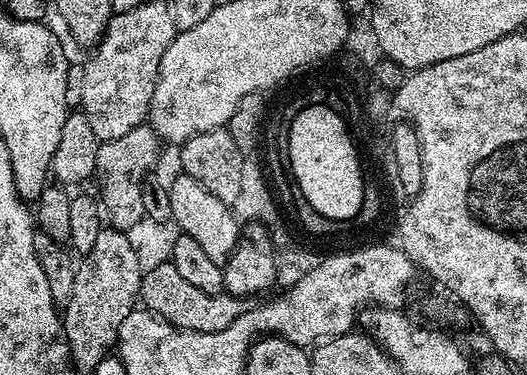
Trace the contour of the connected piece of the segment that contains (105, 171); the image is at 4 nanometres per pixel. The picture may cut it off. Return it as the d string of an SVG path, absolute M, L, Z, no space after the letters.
M149 126L128 130L128 134L123 134L120 138L99 143L94 170L96 181L98 180L97 195L100 197L100 204L109 227L125 230L136 226L136 222L140 222L146 215L142 181L153 169L150 167L158 160L158 147L160 147L158 136Z

